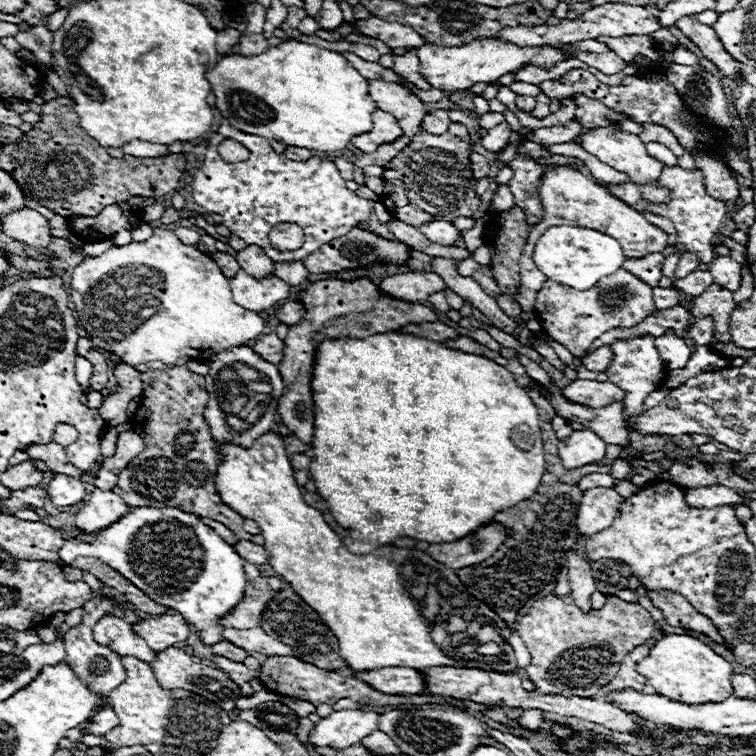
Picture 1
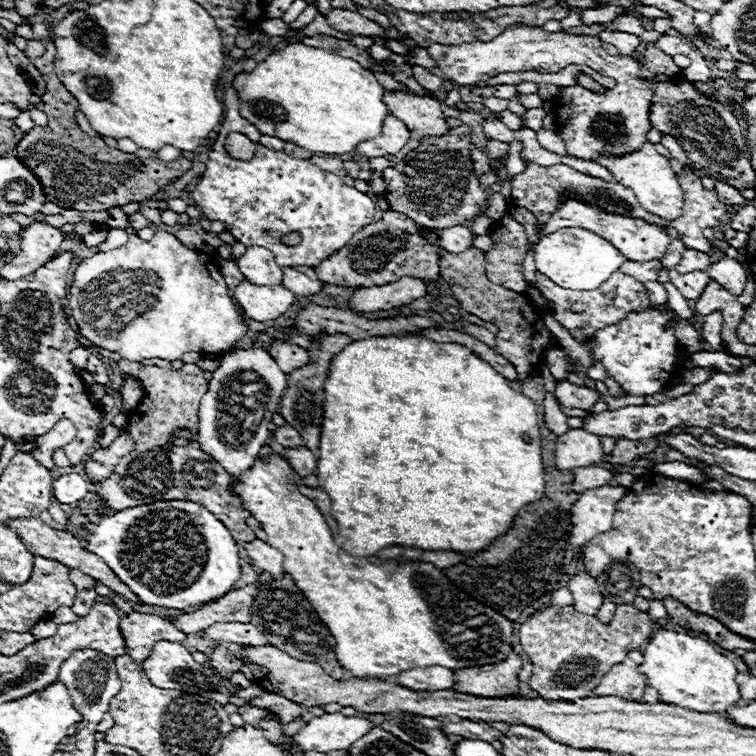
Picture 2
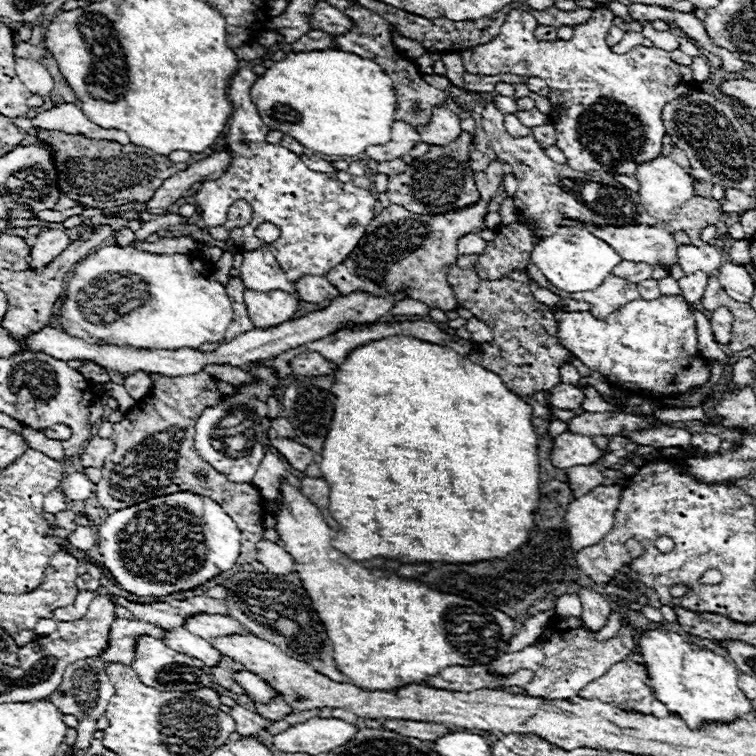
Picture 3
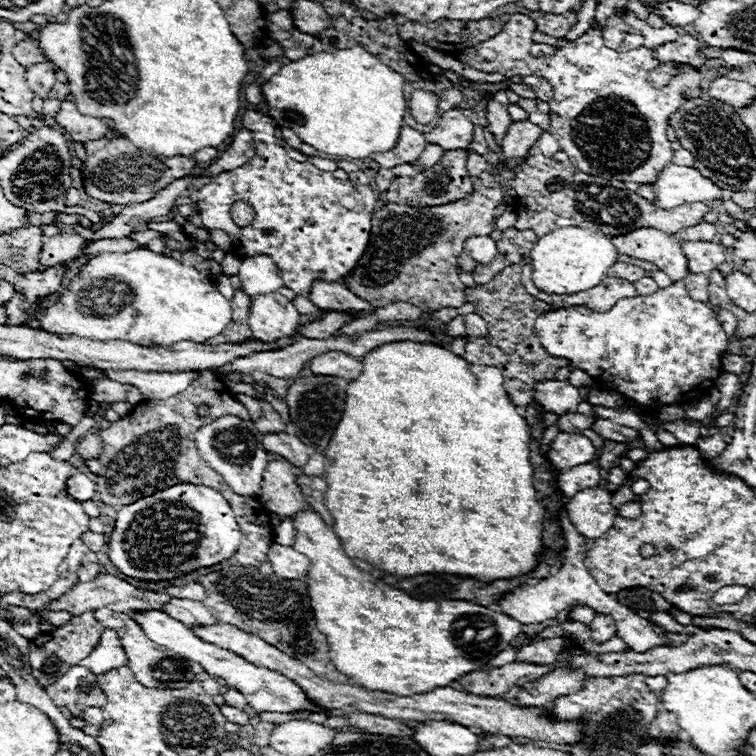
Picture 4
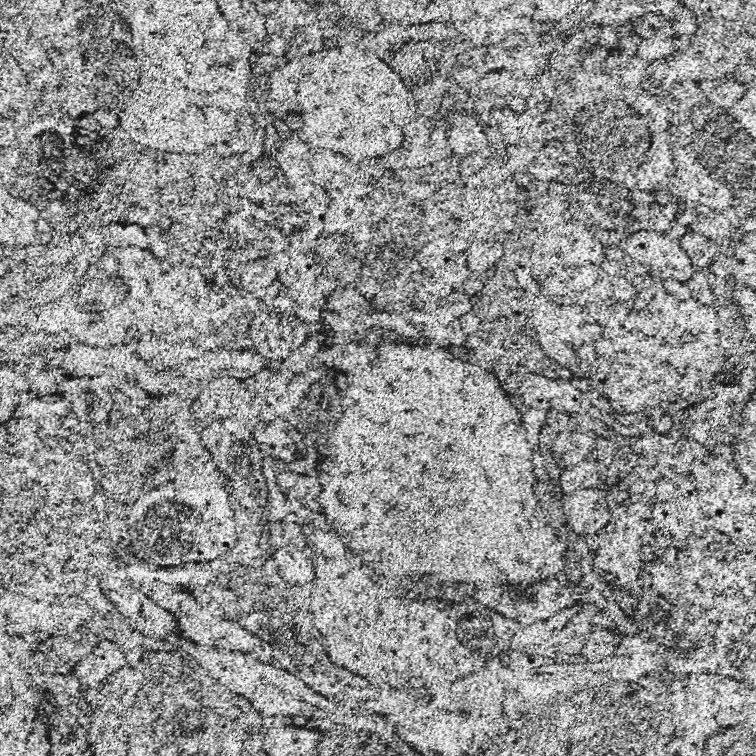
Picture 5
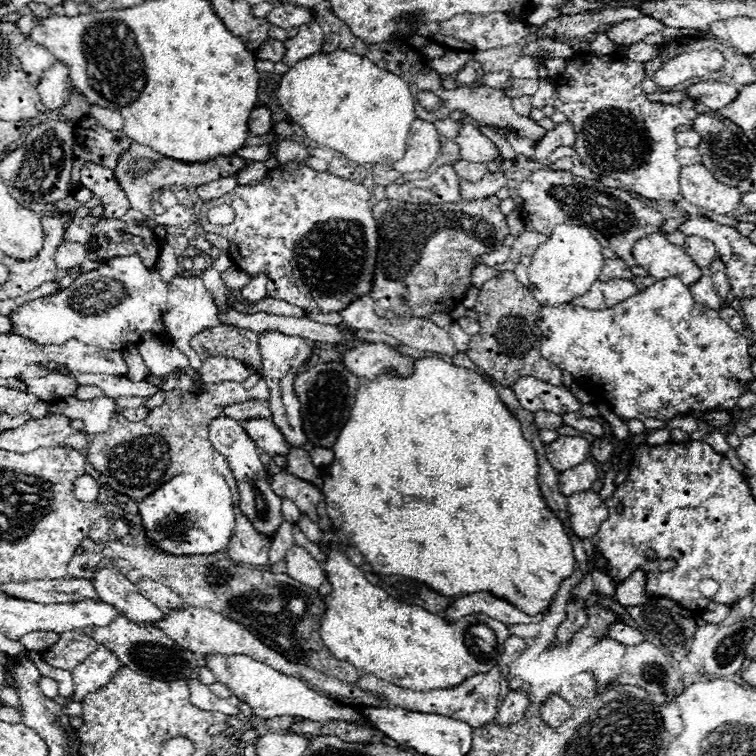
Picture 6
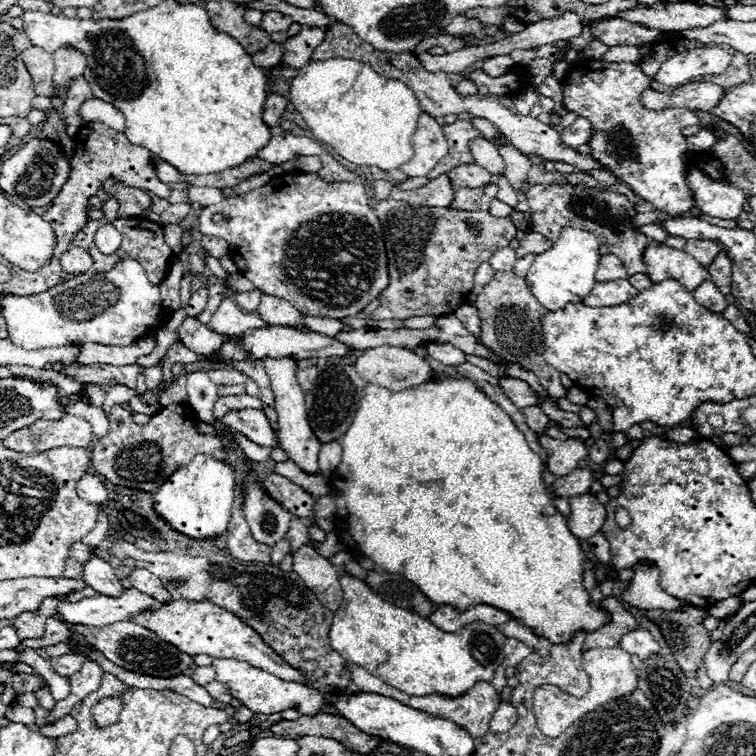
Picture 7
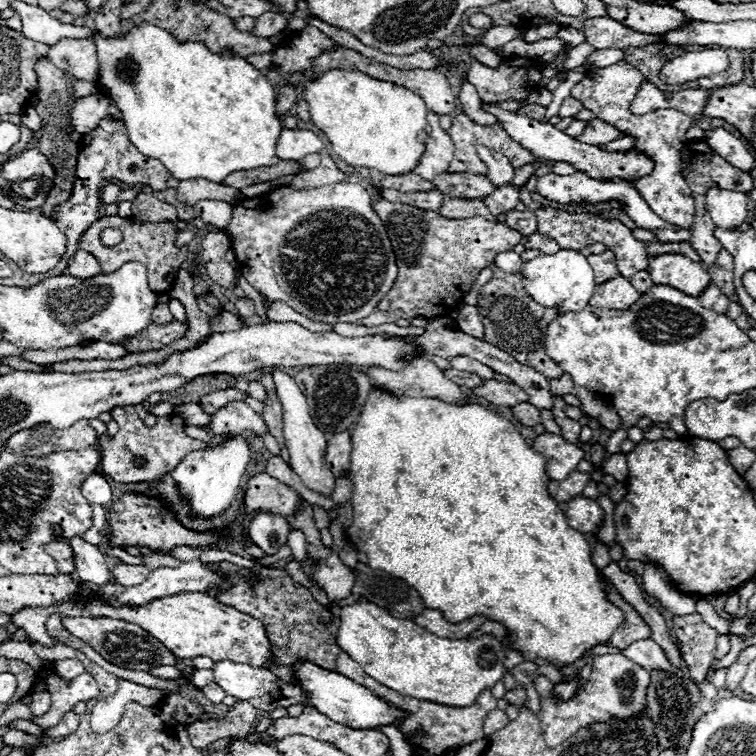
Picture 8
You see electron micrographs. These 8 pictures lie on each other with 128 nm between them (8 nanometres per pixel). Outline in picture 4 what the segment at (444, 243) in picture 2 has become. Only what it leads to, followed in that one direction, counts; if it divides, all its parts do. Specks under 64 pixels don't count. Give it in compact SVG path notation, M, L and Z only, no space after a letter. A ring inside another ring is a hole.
M472 236L464 242L462 252L478 264L490 264L496 258L496 242L490 236Z

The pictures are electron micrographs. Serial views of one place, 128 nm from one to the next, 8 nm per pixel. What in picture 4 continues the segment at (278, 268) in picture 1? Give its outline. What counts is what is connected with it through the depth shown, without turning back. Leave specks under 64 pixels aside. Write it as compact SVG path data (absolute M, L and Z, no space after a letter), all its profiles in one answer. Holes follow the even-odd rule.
M316 280L312 284L312 292L308 296L318 308L324 310L348 310L348 312L368 312L374 314L376 308L370 306L366 300L360 300L356 294L348 292L338 282L324 282Z

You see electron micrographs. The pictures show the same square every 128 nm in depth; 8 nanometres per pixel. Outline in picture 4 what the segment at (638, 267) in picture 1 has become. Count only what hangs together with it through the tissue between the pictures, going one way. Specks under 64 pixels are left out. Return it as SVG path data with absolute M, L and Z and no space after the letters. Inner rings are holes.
M616 262L612 268L608 268L608 276L624 278L628 282L638 282L640 278L644 278L648 274L646 274L646 270L642 270L638 266L632 266L632 264L626 264L626 262Z

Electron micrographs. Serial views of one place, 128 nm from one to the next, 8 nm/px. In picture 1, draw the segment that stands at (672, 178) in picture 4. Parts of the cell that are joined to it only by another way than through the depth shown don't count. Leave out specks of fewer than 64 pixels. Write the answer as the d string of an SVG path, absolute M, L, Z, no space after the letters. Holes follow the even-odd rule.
M592 128L584 136L580 136L580 146L586 152L590 152L592 156L596 156L600 162L610 164L612 168L616 168L616 170L632 176L632 182L640 184L640 190L644 192L646 200L650 200L650 202L668 202L670 200L670 192L668 190L652 186L652 182L662 172L662 162L658 162L658 160L654 160L654 158L648 156L644 142L640 142L640 138L636 134L614 130L614 128Z

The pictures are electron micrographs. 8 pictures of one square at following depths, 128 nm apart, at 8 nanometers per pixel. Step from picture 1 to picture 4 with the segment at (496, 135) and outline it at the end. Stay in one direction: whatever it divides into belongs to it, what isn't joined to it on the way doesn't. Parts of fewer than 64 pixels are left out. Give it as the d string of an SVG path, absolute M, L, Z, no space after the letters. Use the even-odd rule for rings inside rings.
M494 170L482 172L474 180L472 196L456 204L440 208L412 208L402 204L386 204L372 216L368 246L356 268L340 280L356 296L370 302L374 308L384 308L392 302L410 302L424 312L440 308L460 308L464 300L464 284L454 272L462 244L470 236L488 236L496 228L494 208L502 202L502 186Z

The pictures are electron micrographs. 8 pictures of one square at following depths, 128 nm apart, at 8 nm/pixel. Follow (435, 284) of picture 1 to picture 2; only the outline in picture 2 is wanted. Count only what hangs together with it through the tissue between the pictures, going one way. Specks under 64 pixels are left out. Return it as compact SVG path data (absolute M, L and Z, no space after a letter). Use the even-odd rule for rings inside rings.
M402 276L396 282L356 290L350 298L350 308L360 314L364 314L364 312L374 314L380 310L400 308L418 298L424 298L426 294L428 294L428 284L424 284L424 280L418 280L412 276Z

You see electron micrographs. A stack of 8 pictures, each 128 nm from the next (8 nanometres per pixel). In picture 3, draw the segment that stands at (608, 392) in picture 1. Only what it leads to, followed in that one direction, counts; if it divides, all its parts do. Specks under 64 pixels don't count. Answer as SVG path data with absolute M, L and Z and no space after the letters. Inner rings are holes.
M560 382L556 388L548 390L548 394L550 394L550 404L560 410L576 410L584 402L584 394L572 384Z

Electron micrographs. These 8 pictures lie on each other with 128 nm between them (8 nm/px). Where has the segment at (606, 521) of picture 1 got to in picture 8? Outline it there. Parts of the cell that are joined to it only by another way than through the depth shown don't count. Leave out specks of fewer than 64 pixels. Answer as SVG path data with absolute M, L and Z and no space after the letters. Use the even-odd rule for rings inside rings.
M576 496L568 500L564 514L568 524L582 534L594 532L598 524L604 520L604 510L598 506L598 502L584 496Z

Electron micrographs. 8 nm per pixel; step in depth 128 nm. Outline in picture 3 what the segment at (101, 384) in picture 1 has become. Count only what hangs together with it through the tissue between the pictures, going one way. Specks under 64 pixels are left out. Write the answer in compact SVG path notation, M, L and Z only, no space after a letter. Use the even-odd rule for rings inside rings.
M94 362L84 364L82 368L78 368L78 372L80 372L88 382L92 382L92 384L96 384L96 382L108 382L108 372L106 372L102 366L94 364Z

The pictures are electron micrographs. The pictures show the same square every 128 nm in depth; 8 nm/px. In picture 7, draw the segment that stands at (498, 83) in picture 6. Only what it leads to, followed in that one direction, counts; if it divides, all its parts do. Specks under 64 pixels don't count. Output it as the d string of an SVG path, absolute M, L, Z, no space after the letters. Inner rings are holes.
M506 54L506 56L496 56L496 58L488 58L482 66L484 72L488 72L488 76L504 76L516 62Z

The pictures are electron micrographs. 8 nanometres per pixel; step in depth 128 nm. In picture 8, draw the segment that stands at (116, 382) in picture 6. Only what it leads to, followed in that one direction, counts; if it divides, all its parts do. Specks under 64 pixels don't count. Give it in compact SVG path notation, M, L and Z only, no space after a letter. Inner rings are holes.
M222 310L220 314L212 316L212 332L210 334L214 334L214 332L234 332L234 330L240 330L240 328L244 328L244 322L236 314Z

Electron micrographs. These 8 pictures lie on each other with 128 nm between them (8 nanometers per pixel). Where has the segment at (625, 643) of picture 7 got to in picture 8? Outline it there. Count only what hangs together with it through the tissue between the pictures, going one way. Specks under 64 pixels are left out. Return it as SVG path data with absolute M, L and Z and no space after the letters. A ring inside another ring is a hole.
M650 638L636 640L628 648L624 648L622 652L624 652L624 656L628 656L630 660L636 660L636 664L640 664L648 670L652 670L652 668L672 668L664 650Z

